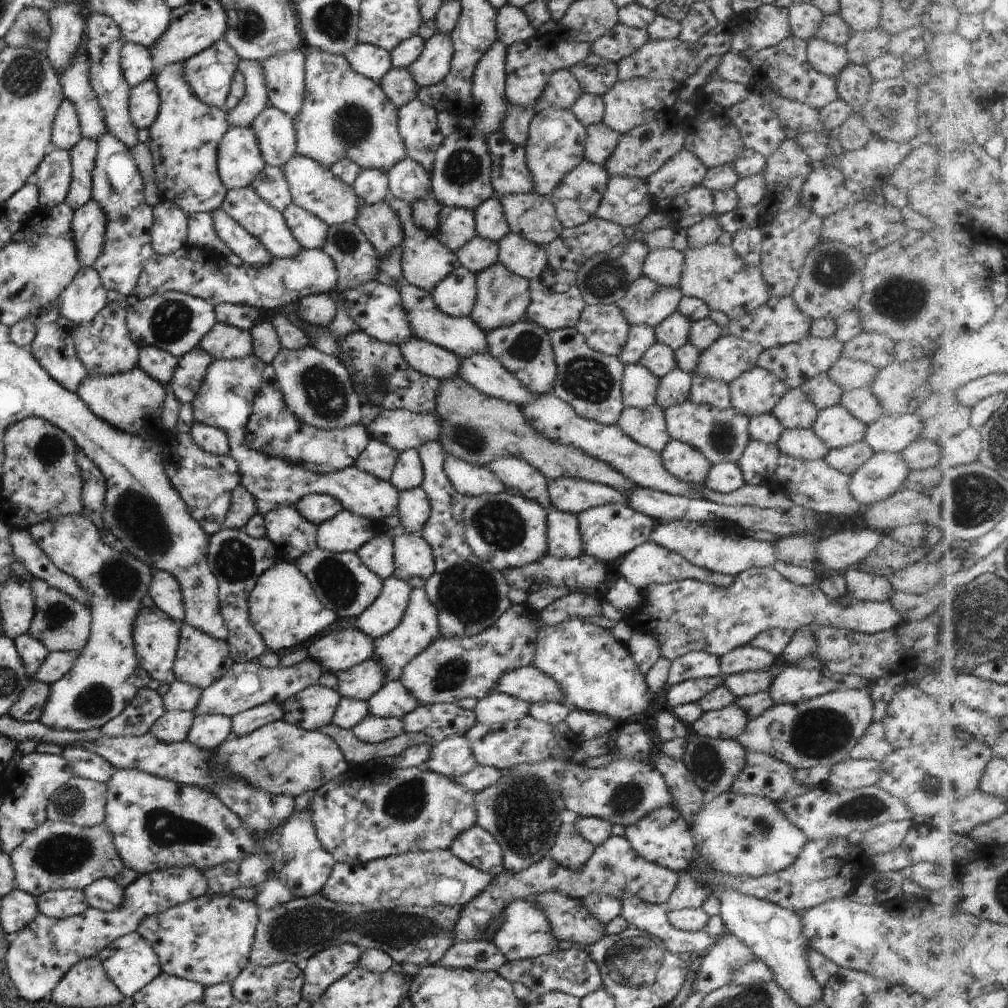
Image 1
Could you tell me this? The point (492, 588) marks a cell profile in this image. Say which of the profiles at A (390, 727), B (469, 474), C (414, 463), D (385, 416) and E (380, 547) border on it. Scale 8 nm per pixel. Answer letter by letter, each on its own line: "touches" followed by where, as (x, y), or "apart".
A: apart
B: touches (449, 481)
C: touches (420, 465)
D: touches (425, 441)
E: apart

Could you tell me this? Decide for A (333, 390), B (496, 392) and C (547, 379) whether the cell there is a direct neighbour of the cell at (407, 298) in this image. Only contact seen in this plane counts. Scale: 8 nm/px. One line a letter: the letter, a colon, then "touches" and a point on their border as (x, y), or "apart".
A: apart
B: touches (470, 353)
C: touches (486, 343)

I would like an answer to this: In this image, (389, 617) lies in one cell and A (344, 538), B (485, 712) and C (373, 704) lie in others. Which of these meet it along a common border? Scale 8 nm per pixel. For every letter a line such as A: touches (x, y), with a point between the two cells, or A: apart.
A: apart
B: apart
C: apart

